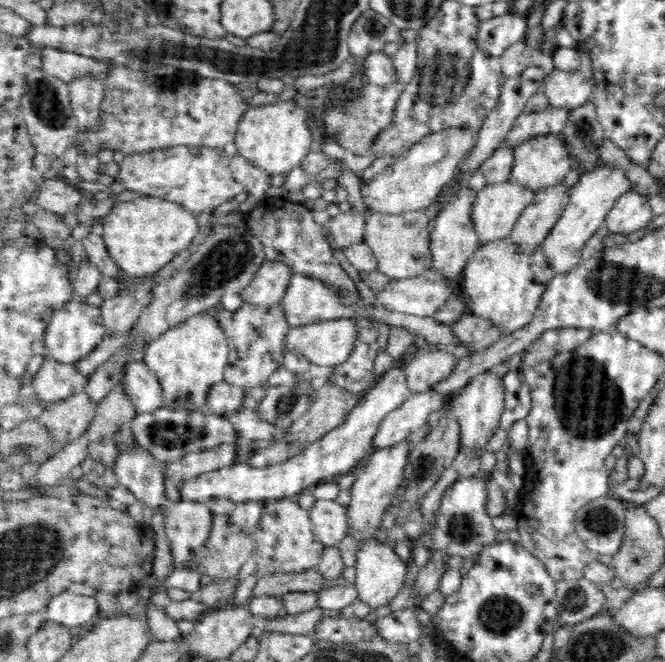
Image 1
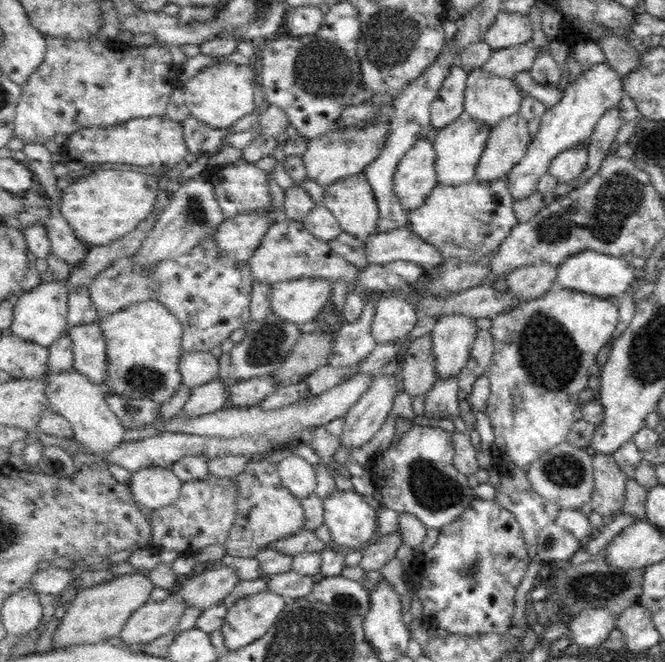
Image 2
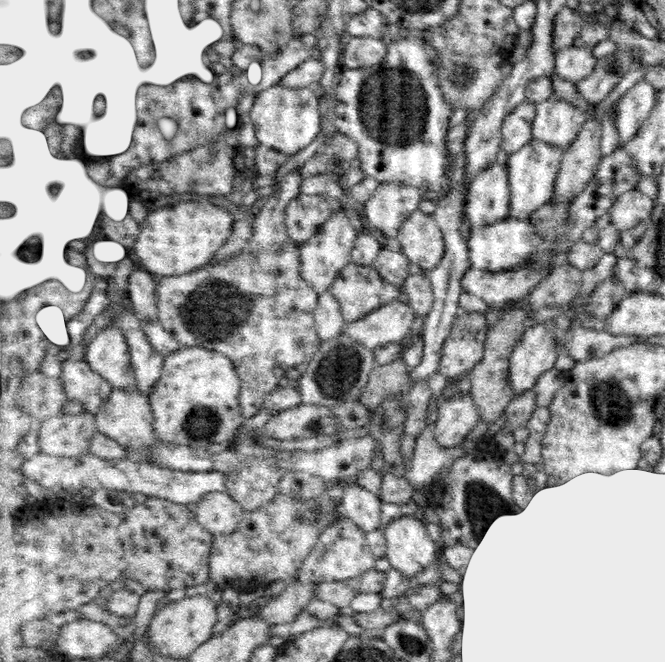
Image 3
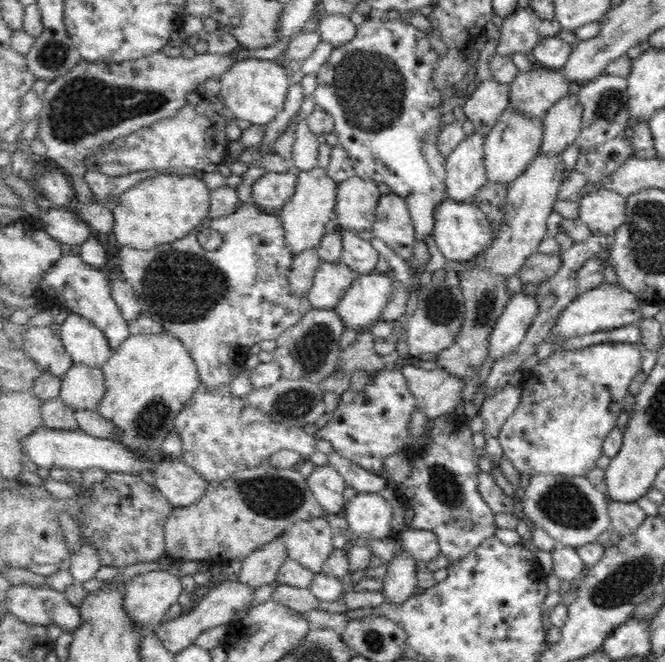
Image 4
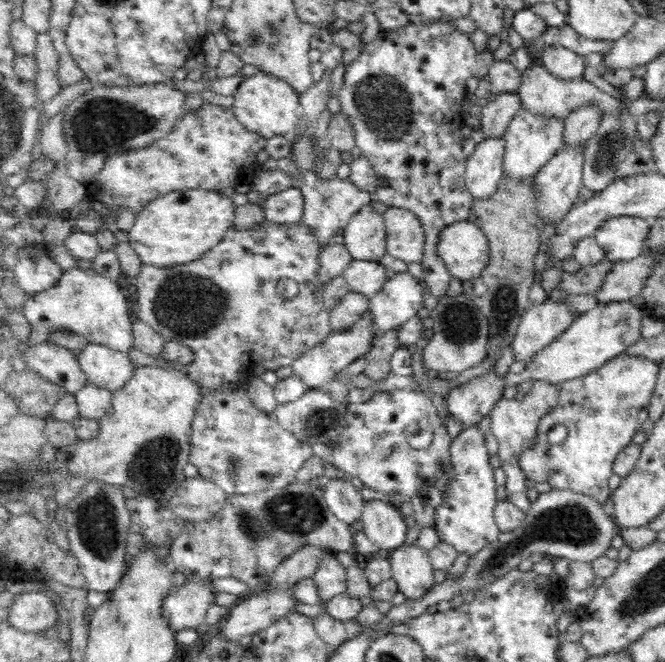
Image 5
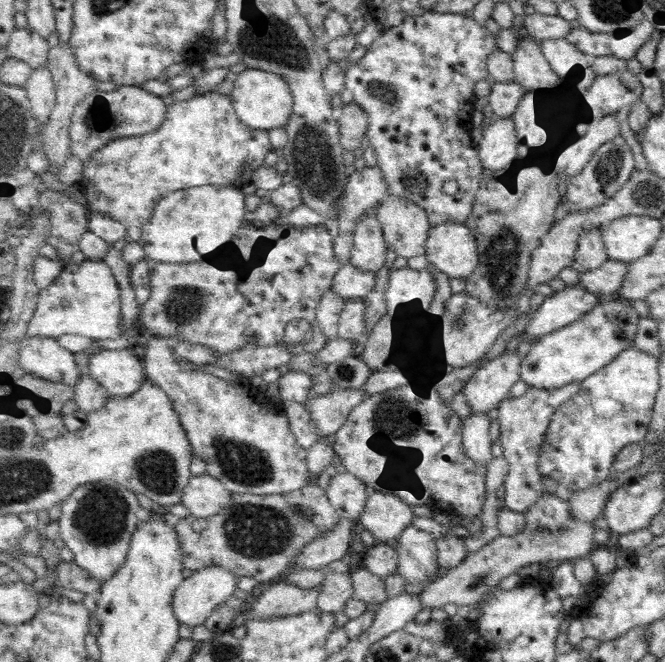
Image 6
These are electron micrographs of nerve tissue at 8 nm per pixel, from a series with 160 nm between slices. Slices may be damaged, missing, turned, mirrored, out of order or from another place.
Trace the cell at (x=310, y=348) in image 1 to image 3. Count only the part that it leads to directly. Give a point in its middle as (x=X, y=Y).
(x=394, y=322)

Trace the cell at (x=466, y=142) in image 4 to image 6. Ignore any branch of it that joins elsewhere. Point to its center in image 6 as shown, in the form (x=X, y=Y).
(x=499, y=147)

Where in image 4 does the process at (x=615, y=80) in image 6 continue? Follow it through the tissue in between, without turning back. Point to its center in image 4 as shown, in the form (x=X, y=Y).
(x=563, y=125)

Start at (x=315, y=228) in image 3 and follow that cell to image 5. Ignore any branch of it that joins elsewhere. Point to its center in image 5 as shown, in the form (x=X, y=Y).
(x=288, y=207)

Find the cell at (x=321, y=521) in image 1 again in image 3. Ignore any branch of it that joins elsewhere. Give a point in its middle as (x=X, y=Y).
(x=363, y=506)

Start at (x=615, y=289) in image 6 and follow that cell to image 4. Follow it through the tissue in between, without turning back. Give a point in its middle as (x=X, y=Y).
(x=541, y=268)

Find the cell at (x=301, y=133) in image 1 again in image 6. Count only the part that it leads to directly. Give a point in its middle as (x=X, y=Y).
(x=264, y=100)

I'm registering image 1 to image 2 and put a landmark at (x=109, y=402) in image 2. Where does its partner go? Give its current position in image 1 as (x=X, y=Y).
(x=146, y=431)

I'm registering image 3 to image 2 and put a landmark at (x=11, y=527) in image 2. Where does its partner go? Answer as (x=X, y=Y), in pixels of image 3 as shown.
(x=70, y=556)

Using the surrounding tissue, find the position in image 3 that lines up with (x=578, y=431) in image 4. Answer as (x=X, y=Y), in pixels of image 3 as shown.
(x=616, y=439)

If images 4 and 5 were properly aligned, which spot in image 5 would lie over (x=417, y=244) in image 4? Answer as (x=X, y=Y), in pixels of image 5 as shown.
(x=429, y=263)

